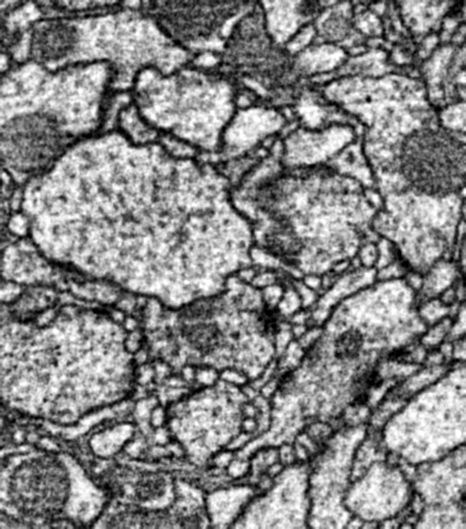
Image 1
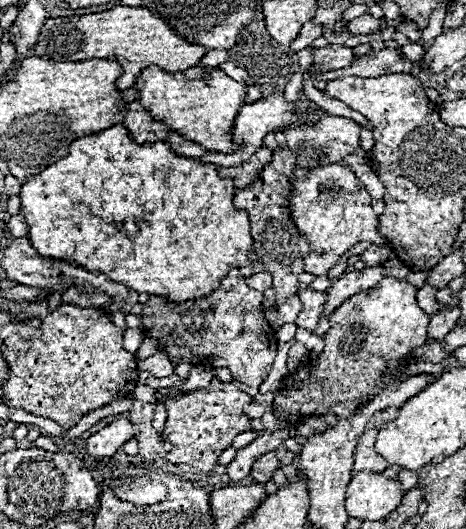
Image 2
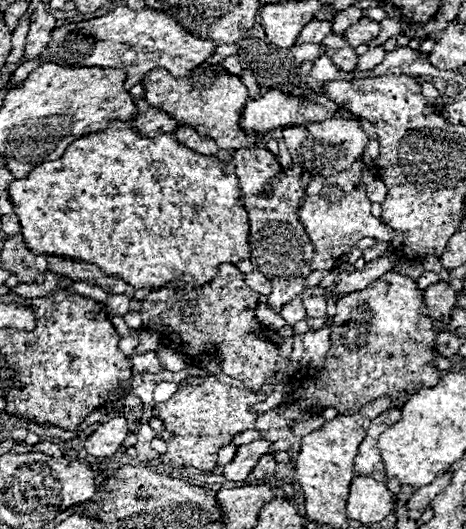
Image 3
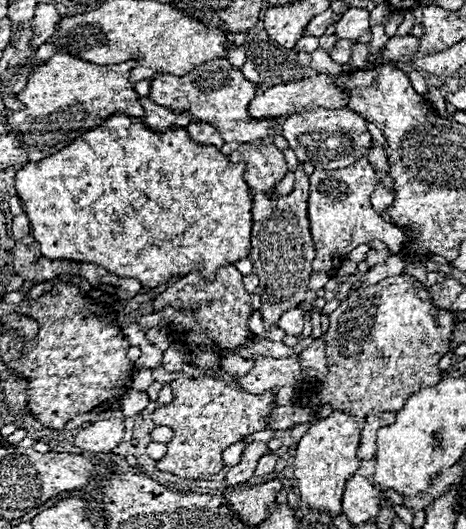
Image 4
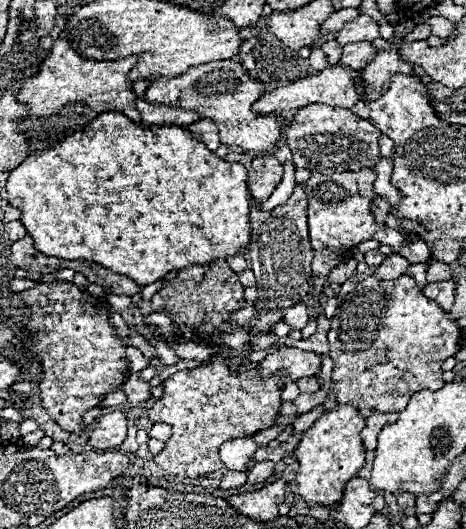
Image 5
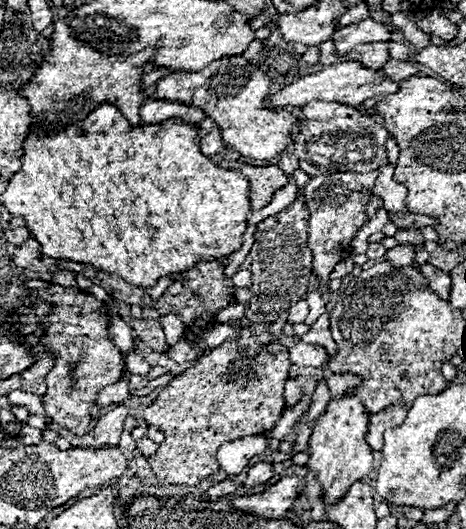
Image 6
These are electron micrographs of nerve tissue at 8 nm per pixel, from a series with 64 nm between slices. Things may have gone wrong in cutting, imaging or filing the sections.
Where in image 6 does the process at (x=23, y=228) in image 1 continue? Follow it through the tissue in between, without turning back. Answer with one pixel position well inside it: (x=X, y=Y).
(x=16, y=236)

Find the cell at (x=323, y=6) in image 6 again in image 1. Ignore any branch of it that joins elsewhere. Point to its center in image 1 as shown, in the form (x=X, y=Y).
(x=285, y=14)

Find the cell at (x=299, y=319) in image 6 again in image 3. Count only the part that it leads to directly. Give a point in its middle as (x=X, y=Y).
(x=294, y=312)

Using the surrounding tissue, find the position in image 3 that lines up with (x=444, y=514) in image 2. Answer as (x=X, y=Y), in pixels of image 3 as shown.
(x=448, y=519)

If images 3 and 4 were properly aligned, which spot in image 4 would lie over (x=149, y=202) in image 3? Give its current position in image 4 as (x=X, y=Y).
(x=159, y=206)

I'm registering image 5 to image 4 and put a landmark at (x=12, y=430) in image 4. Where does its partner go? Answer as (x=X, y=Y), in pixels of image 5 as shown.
(x=26, y=430)

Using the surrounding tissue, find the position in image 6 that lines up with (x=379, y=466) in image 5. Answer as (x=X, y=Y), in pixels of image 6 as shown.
(x=385, y=472)

